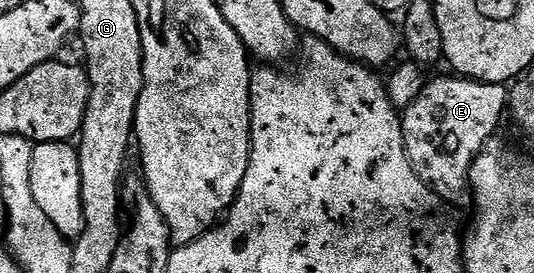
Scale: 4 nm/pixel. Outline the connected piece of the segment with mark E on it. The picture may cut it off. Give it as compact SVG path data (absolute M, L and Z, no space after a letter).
M451 76L452 78L432 78L424 90L402 114L404 127L404 147L410 164L418 172L422 181L431 186L449 207L469 205L470 183L468 173L472 171L474 160L480 150L492 141L500 126L500 117L505 117L510 106L510 94L503 85L495 82L475 82L473 78Z

